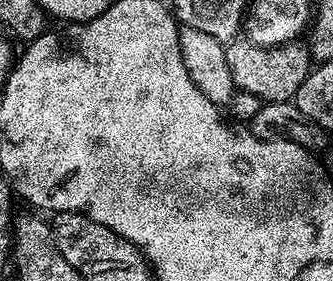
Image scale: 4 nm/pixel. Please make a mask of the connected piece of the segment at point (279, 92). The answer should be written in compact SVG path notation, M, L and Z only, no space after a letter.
M238 37L225 48L227 66L231 71L236 90L255 93L262 104L287 102L296 96L311 70L311 51L301 41L280 44L278 47L260 47L245 37Z

